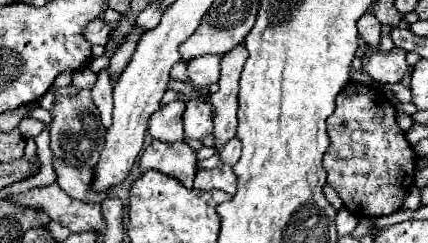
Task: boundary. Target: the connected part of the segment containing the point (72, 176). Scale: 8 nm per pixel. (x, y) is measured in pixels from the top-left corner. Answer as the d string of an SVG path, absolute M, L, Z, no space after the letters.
M54 158L54 170L58 174L58 186L70 196L78 198L82 202L104 202L110 198L110 194L96 194L90 190L90 182L94 180L94 170L70 166L62 162L60 158Z

